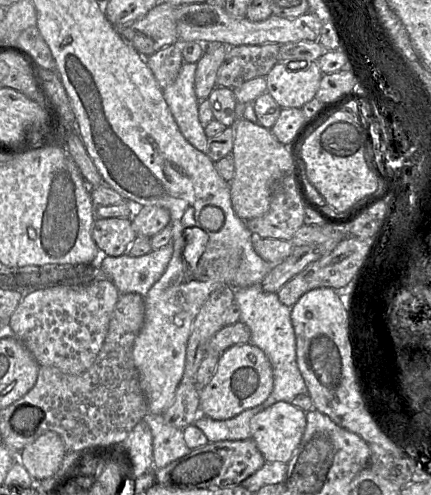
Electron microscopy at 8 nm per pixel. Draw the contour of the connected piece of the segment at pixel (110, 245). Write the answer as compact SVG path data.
M96 218L92 226L92 238L107 256L125 254L136 237L130 218Z

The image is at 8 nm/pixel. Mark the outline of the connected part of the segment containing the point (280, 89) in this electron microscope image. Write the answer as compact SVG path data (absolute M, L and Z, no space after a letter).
M294 61L299 68L289 69L286 64L277 63L265 76L267 93L277 102L281 108L302 108L306 103L315 98L321 78L323 76L317 61Z

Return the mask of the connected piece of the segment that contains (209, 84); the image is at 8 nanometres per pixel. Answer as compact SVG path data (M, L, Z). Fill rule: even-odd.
M209 44L206 47L206 51L203 54L202 58L196 63L196 73L195 73L195 93L199 101L203 101L207 99L211 92L217 87L216 78L217 78L217 72L224 62L227 50L229 47L234 46L225 46L222 44Z

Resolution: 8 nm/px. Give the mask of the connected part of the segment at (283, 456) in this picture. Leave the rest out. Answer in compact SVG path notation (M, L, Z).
M279 401L254 415L252 440L266 462L288 463L306 429L306 412L291 402Z

